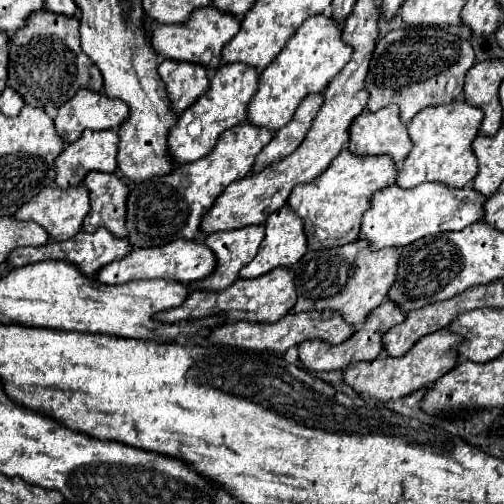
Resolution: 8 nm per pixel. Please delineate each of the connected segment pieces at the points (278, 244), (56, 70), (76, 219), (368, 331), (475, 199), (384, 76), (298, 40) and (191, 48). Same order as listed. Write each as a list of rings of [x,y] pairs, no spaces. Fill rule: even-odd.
[[[283,205],[279,211],[275,211],[267,219],[265,227],[265,239],[257,257],[239,273],[243,279],[261,277],[279,265],[293,267],[307,251],[303,221],[293,213],[293,209],[289,209],[289,205]]]
[[[39,11],[29,17],[27,27],[19,29],[9,41],[9,87],[15,89],[31,107],[59,109],[79,89],[103,89],[103,75],[97,65],[83,53],[79,43],[79,17],[65,17],[49,11]]]
[[[77,185],[77,187],[69,187],[69,189],[59,189],[59,187],[41,189],[29,203],[25,203],[15,213],[15,217],[21,221],[39,223],[41,227],[47,229],[47,233],[51,235],[51,241],[67,241],[81,231],[83,219],[87,213],[89,213],[89,191],[87,191],[87,187]]]
[[[387,301],[369,313],[363,329],[359,329],[353,337],[349,337],[347,341],[343,341],[339,345],[329,345],[321,339],[311,339],[311,341],[301,343],[299,359],[301,359],[303,367],[307,367],[309,371],[335,371],[335,369],[345,369],[351,361],[375,359],[383,351],[383,335],[401,321],[405,321],[405,313],[401,313],[401,309],[397,309],[397,305],[393,305],[393,301]]]
[[[423,183],[413,189],[401,189],[399,185],[391,185],[373,195],[371,207],[363,215],[361,239],[369,239],[371,249],[383,249],[383,247],[409,245],[427,235],[461,231],[467,225],[483,219],[485,201],[487,197],[477,193],[473,187],[449,189],[449,185]]]
[[[411,27],[411,35],[407,29],[389,31],[385,37],[377,41],[371,67],[367,73],[367,89],[371,93],[369,97],[369,111],[383,109],[391,103],[397,103],[401,107],[401,119],[409,123],[421,109],[429,105],[445,105],[455,101],[463,93],[465,75],[475,63],[475,51],[467,39],[461,39],[443,27]]]
[[[323,13],[309,17],[287,41],[279,57],[273,59],[273,63],[261,73],[261,83],[249,103],[247,119],[253,125],[273,131],[285,127],[293,119],[299,103],[309,93],[321,93],[329,85],[329,81],[349,63],[351,47],[341,39],[341,33],[341,23],[333,17],[327,17]]]
[[[201,7],[197,11],[193,11],[191,19],[187,23],[177,23],[177,25],[157,25],[153,31],[153,41],[151,47],[157,55],[163,57],[171,57],[177,61],[191,61],[191,63],[199,63],[207,68],[217,69],[221,65],[221,49],[239,33],[241,29],[241,19],[225,13],[225,11],[217,11],[217,7]]]

